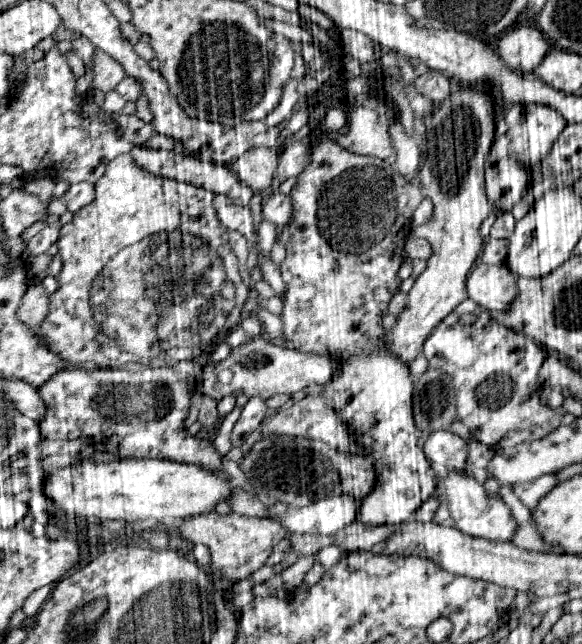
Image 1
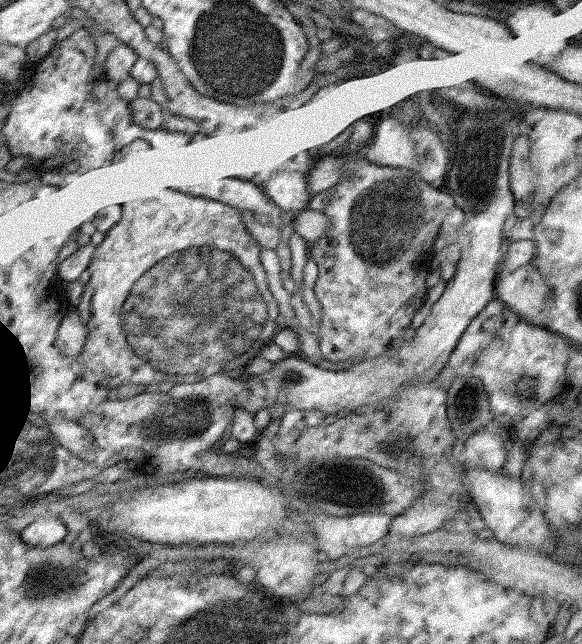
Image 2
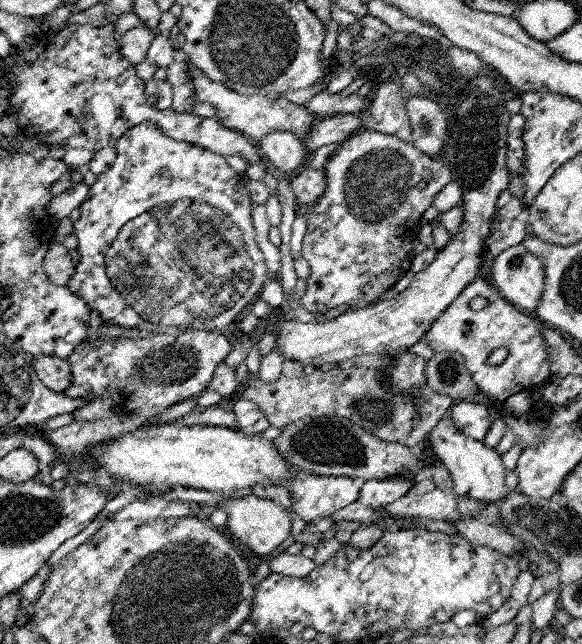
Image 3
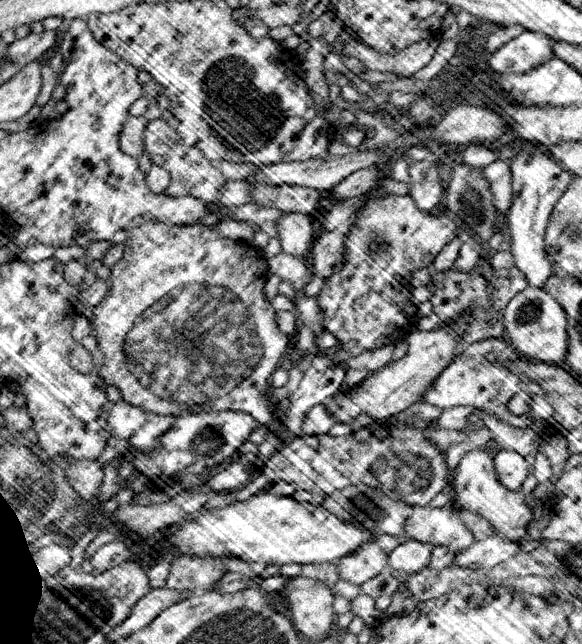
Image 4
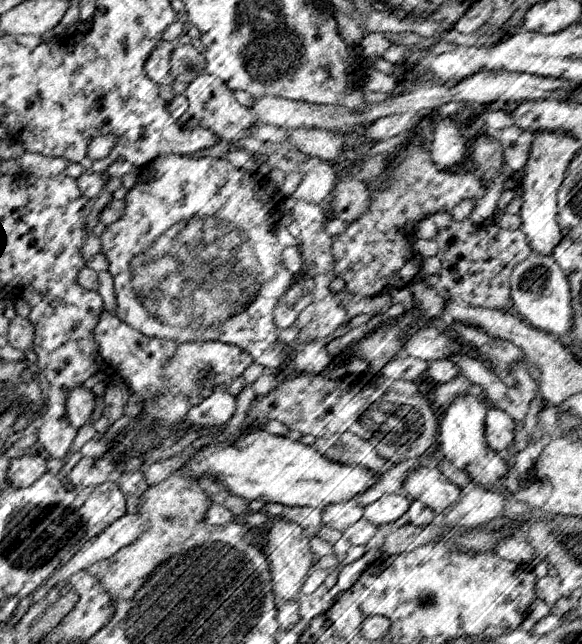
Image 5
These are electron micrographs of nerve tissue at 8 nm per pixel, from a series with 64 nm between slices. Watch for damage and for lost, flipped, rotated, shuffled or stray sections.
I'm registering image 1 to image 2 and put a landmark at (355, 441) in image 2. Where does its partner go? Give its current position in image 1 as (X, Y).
(317, 423)

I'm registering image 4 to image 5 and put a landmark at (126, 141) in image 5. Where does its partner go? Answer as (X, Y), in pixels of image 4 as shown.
(109, 220)

